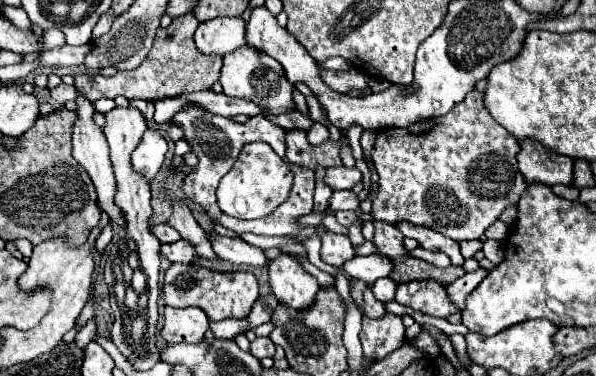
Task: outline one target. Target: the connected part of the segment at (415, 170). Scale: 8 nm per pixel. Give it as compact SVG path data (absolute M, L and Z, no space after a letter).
M471 90L467 98L451 112L439 118L427 118L411 124L409 128L385 128L377 132L373 146L373 162L379 174L379 192L373 200L373 218L383 222L413 222L417 226L431 228L453 240L475 240L499 220L499 214L507 206L515 206L527 190L523 174L519 174L517 154L519 142L493 122L491 114L483 106L483 92Z

